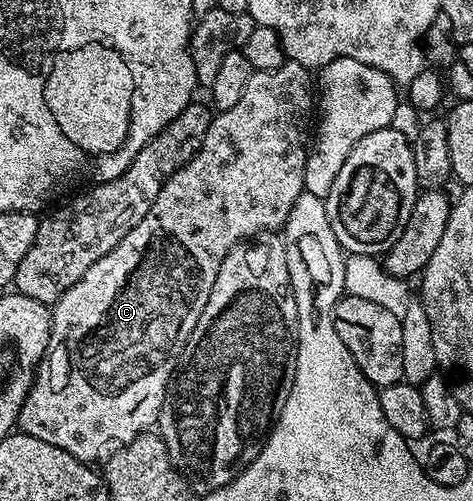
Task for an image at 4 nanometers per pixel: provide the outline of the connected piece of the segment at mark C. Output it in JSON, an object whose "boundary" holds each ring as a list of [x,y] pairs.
{"boundary":[[[287,60],[276,70],[256,72],[248,78],[248,87],[236,106],[221,109],[211,119],[208,134],[204,134],[204,142],[200,150],[182,168],[178,168],[164,182],[160,194],[156,194],[156,202],[152,202],[152,210],[124,234],[124,238],[111,252],[104,254],[100,262],[88,266],[88,274],[76,286],[72,286],[52,305],[50,320],[50,345],[38,365],[38,374],[30,387],[28,398],[18,415],[17,427],[25,435],[40,438],[40,442],[48,442],[48,446],[56,446],[72,458],[83,462],[94,462],[94,459],[109,446],[128,445],[142,433],[149,433],[158,423],[162,415],[162,403],[166,400],[166,389],[182,359],[182,351],[186,349],[192,330],[196,330],[196,322],[200,322],[200,314],[204,314],[204,302],[208,302],[208,294],[212,294],[212,282],[216,282],[216,274],[220,274],[220,262],[247,238],[259,234],[274,234],[285,229],[286,220],[292,214],[292,206],[304,191],[304,168],[308,149],[312,144],[312,125],[316,120],[316,84],[312,79],[311,69],[297,64],[295,60]]]}

